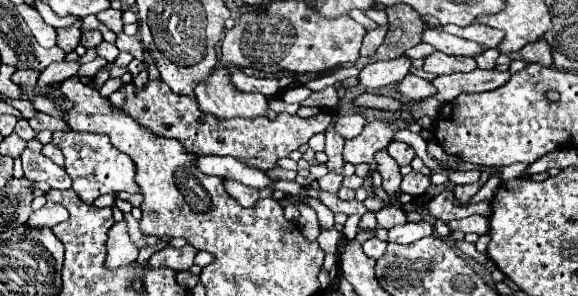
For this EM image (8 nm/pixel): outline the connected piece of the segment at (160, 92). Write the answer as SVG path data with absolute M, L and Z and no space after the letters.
M160 79L148 81L142 89L138 89L134 83L126 83L110 95L110 103L116 109L122 109L130 117L134 117L142 127L150 129L152 133L178 139L190 153L230 155L234 159L240 159L242 163L248 163L250 167L258 167L262 171L276 167L278 159L288 157L294 149L308 143L308 139L312 135L326 131L332 123L330 113L318 113L308 119L302 119L302 117L290 115L290 113L280 113L272 121L266 117L218 119L210 113L200 111L192 97L172 93L170 87L166 87L164 81L160 81Z

